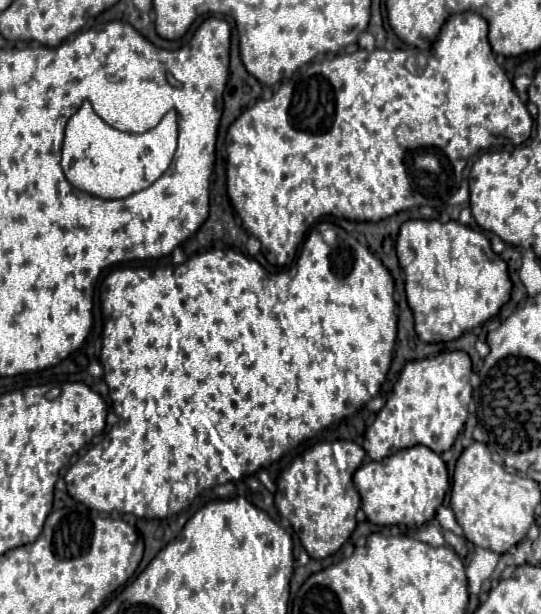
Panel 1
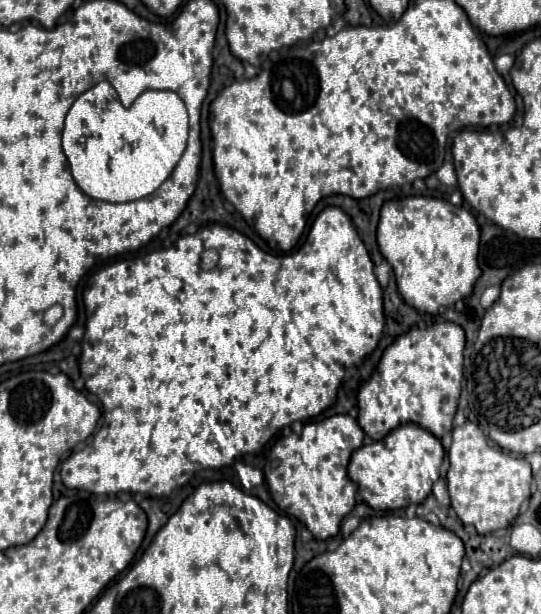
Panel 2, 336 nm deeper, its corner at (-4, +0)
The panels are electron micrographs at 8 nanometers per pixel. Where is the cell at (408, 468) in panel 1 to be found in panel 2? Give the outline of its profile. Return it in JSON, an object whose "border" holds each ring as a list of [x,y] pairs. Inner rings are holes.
{"border":[[[405,423],[383,439],[355,449],[349,461],[349,477],[357,483],[359,495],[367,505],[377,511],[391,511],[425,501],[425,497],[431,493],[433,483],[439,479],[441,463],[441,441],[421,425]]]}

